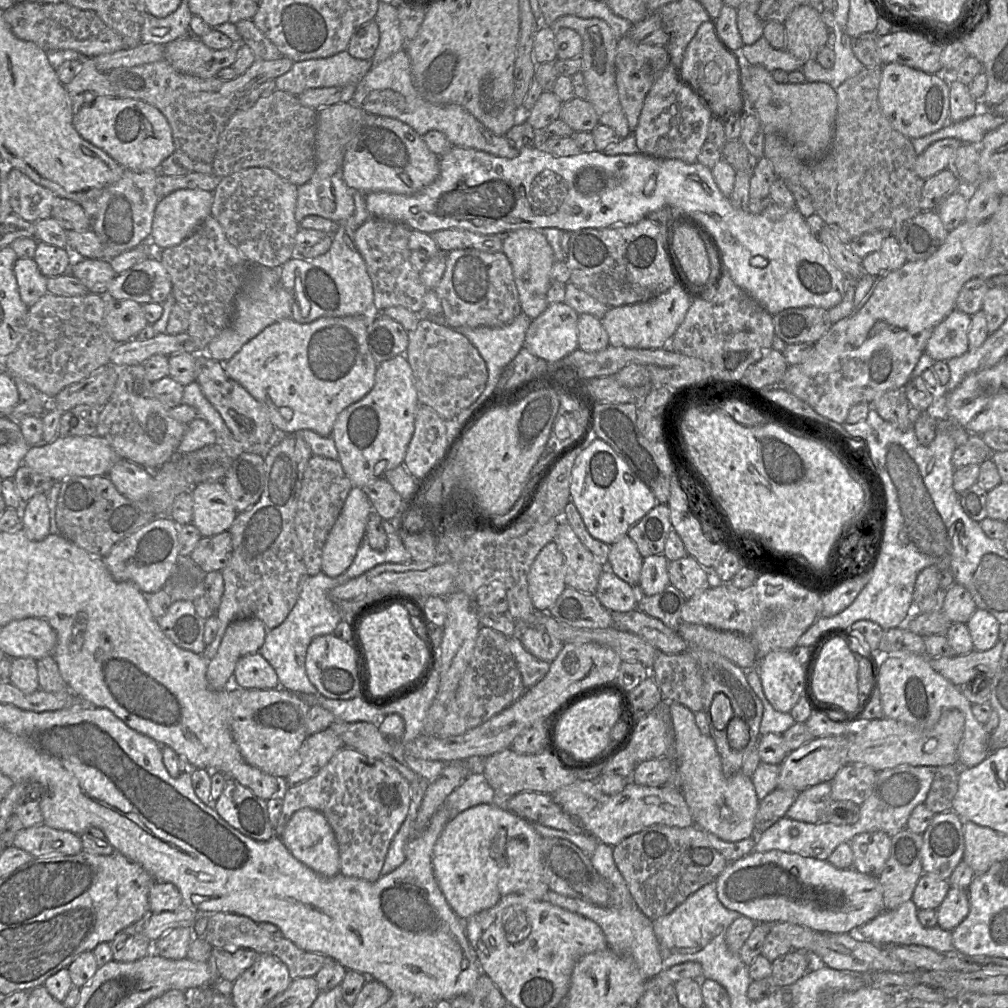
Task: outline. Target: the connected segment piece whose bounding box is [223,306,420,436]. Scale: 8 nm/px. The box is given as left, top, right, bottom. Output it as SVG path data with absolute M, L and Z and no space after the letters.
M392 306L381 313L345 317L322 317L311 323L298 323L292 318L277 321L252 338L224 364L226 374L263 404L276 430L293 434L312 430L321 436L331 436L338 415L361 400L373 388L378 363L368 345L368 327L379 314L386 315L409 332L417 328L420 315L402 306Z

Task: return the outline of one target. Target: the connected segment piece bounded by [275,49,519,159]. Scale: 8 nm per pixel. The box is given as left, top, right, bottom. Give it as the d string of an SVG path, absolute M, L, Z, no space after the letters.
M404 49L374 65L371 59L355 58L347 50L329 57L297 61L288 72L277 77L275 82L276 89L293 95L311 88L357 84L352 100L354 104L367 113L398 119L421 136L430 130L438 130L452 146L472 148L508 159L515 158L519 153L505 136L489 131L462 106L434 104L421 97L413 84L410 58Z

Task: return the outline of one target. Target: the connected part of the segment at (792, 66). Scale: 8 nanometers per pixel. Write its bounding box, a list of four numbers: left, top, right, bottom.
[738,36,804,73]

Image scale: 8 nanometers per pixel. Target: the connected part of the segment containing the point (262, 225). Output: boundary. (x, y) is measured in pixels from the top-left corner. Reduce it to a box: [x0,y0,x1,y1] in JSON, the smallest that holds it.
[211,167,300,268]

